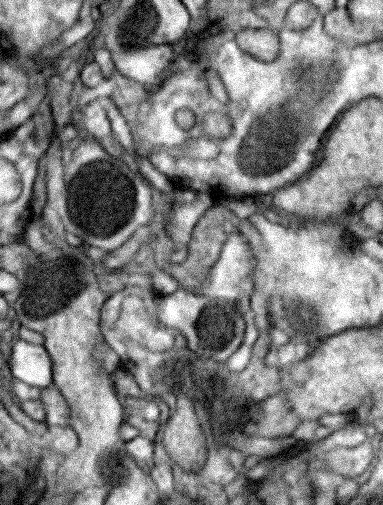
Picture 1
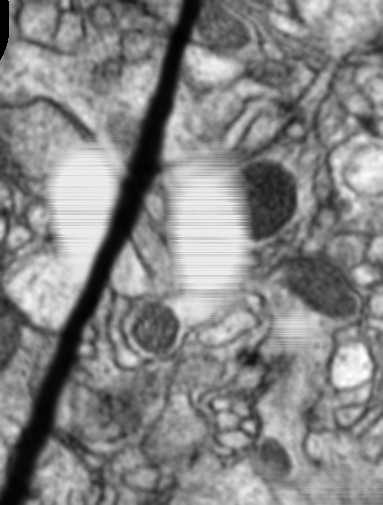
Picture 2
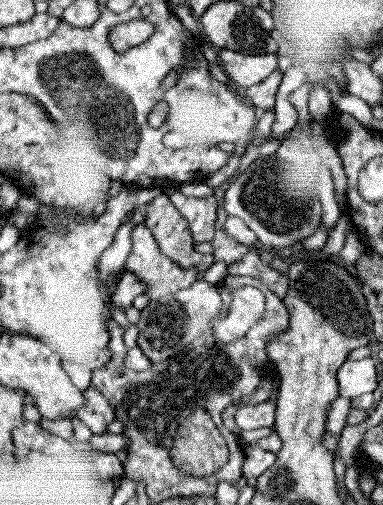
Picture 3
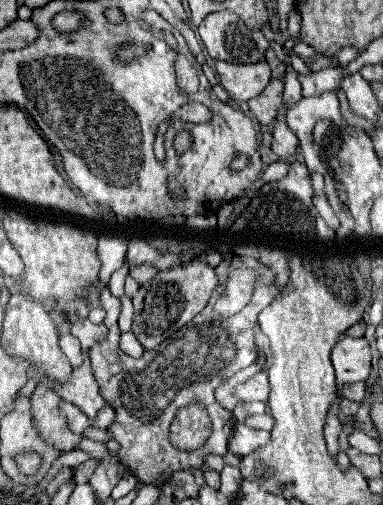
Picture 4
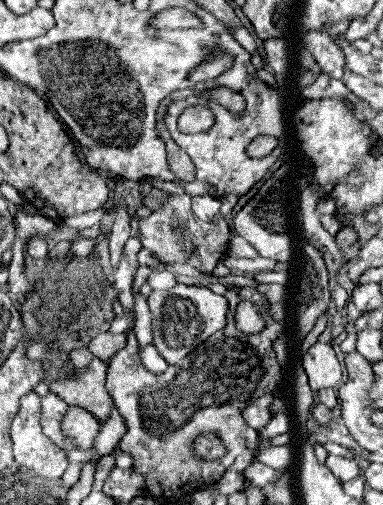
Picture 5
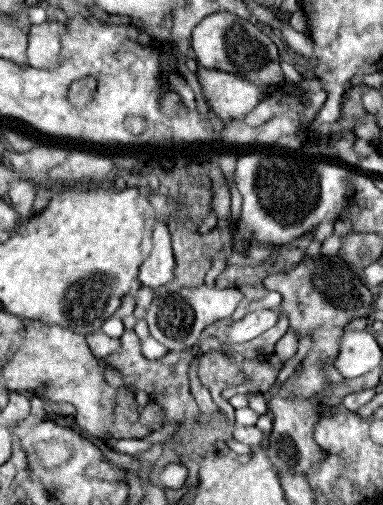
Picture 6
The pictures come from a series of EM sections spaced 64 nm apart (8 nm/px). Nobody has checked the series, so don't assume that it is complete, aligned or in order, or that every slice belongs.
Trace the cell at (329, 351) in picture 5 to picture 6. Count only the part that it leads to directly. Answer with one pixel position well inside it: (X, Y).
(357, 354)

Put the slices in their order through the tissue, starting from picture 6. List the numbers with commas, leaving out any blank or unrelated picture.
6, 2, 1, 3, 4, 5

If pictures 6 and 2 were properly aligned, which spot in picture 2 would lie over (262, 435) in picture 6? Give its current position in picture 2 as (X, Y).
(247, 438)

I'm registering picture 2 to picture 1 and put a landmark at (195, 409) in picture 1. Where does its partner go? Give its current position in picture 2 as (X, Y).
(164, 403)

